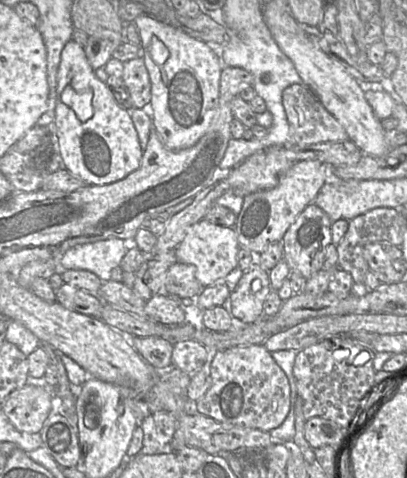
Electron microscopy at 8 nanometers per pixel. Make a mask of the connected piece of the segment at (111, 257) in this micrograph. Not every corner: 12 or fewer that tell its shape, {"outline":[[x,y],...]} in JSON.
{"outline":[[119,238],[76,245],[60,269],[106,282],[127,250]]}

